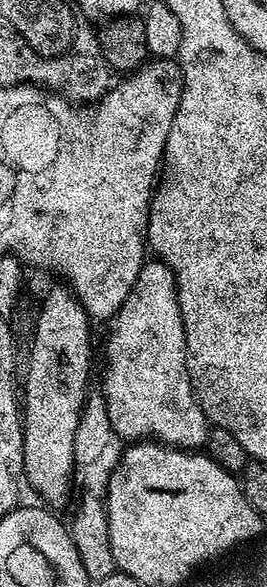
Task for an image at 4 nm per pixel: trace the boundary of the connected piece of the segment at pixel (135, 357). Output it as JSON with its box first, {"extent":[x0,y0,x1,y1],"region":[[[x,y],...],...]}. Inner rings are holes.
{"extent":[102,261,208,449],"region":[[[161,261],[143,262],[140,273],[136,277],[136,285],[128,293],[124,305],[115,313],[112,322],[109,324],[110,336],[106,339],[106,372],[102,375],[102,395],[106,398],[105,422],[112,425],[112,429],[123,441],[157,441],[167,447],[175,449],[198,449],[205,444],[208,430],[208,420],[205,413],[194,396],[194,390],[190,384],[190,374],[186,368],[186,334],[184,333],[184,321],[180,317],[180,305],[178,304],[178,290],[174,284],[174,275],[165,263]]]}

